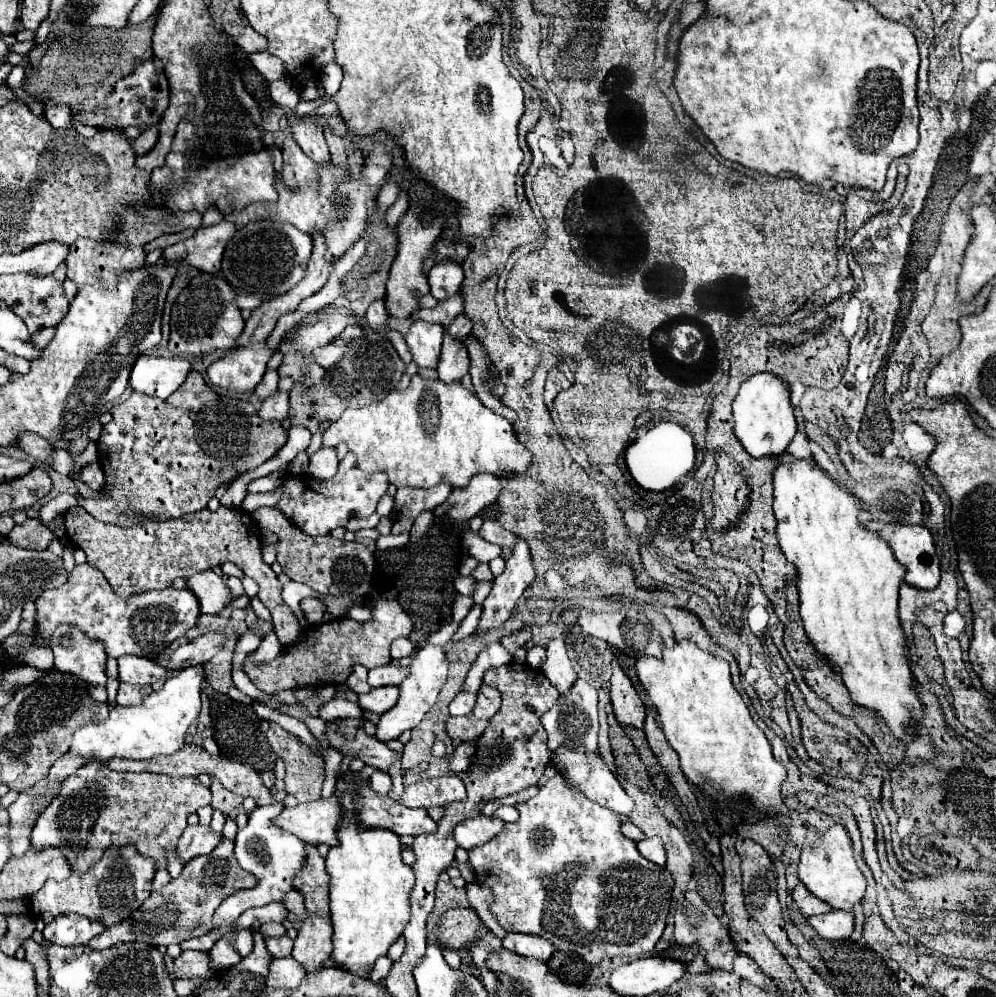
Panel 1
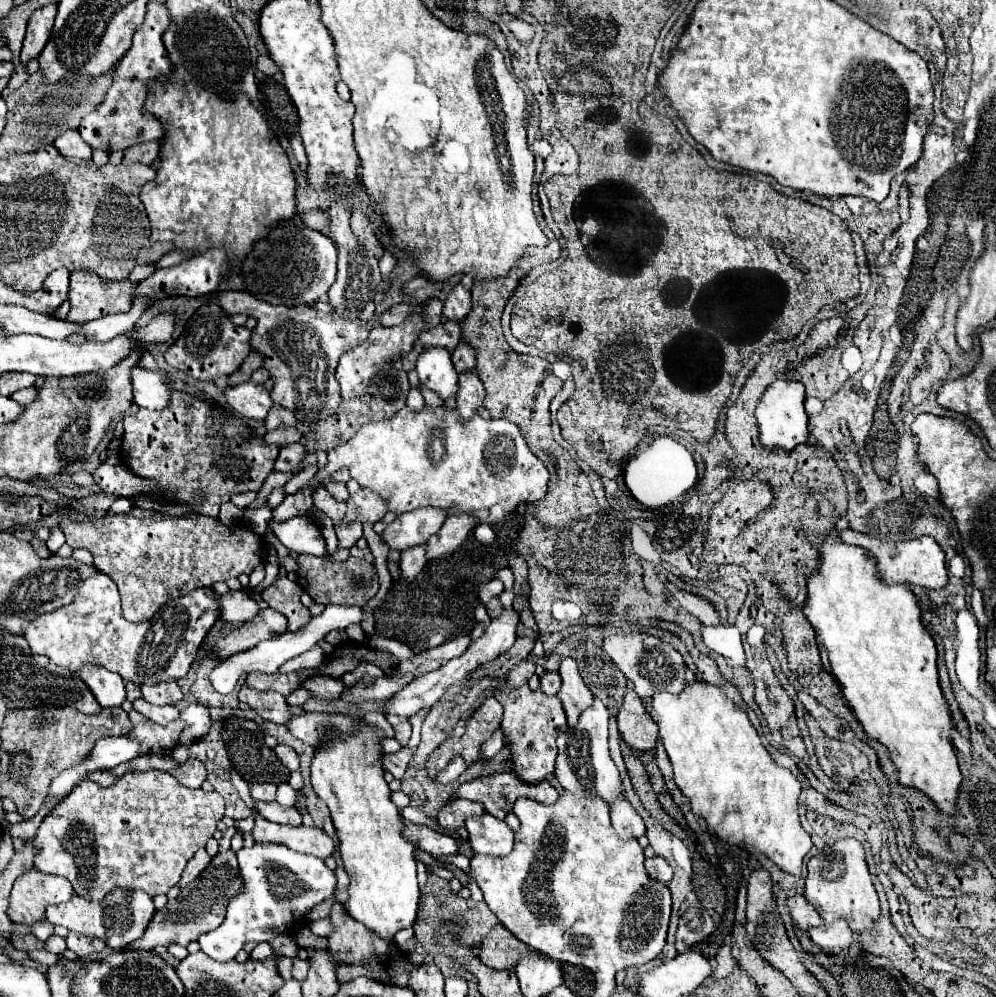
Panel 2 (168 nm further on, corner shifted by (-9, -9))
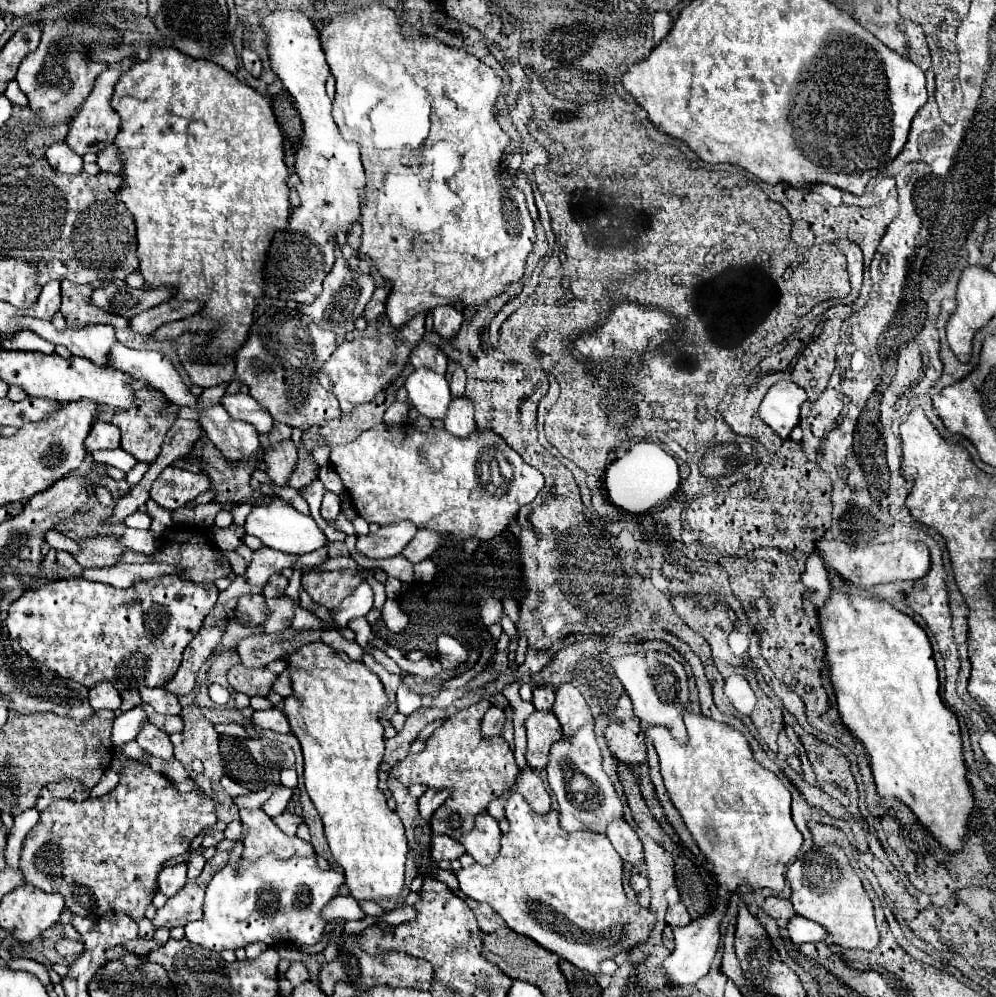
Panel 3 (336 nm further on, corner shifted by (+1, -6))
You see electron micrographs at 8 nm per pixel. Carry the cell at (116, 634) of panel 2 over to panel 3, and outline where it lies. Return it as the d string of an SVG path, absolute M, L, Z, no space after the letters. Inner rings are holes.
M179 576L167 578L141 580L127 590L85 578L57 580L37 590L25 590L9 608L9 636L35 664L47 666L57 676L79 682L85 688L93 688L97 682L111 682L117 690L137 690L139 686L161 688L177 672L185 646L199 632L219 594L215 584L197 584Z

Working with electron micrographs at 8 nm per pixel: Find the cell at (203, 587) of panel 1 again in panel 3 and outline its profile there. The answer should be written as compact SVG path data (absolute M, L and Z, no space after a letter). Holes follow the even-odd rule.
M263 594L241 598L241 602L237 604L235 610L241 610L243 614L249 614L249 618L253 618L253 622L249 622L249 626L257 626L267 620L267 606L265 606Z

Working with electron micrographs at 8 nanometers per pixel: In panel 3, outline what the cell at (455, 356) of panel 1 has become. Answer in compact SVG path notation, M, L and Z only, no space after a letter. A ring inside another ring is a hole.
M453 398L449 406L449 414L445 418L445 430L457 438L467 438L475 432L475 420L473 420L473 404L463 398Z

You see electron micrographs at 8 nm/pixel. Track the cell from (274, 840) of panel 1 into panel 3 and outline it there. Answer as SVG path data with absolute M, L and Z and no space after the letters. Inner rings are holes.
M315 856L289 858L289 860L261 858L257 862L239 860L237 868L227 864L209 882L205 892L205 902L203 902L203 918L197 922L189 922L185 926L185 936L191 942L215 952L245 948L247 944L253 944L253 942L265 942L267 946L275 946L275 944L313 946L325 936L327 920L321 916L321 910L337 896L343 882L345 882L343 874L335 870L321 870L317 866Z

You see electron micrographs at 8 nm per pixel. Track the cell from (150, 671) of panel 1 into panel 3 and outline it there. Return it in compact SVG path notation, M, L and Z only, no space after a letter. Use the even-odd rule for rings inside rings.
M143 688L139 690L141 698L145 704L153 706L155 712L159 714L181 714L181 704L175 694L167 694L165 688Z

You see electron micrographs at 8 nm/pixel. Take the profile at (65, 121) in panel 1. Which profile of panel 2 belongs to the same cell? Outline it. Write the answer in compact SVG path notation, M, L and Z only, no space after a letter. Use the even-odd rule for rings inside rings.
M77 129L63 131L53 141L53 145L59 149L61 155L65 155L71 161L87 161L87 159L91 159L91 147L83 141L83 137L79 135Z

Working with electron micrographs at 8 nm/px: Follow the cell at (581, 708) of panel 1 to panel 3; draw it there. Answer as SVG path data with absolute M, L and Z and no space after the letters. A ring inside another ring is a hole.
M593 724L581 728L571 740L561 738L553 744L549 764L549 786L559 802L559 824L565 832L595 832L605 834L607 826L613 820L623 818L623 804L609 780L609 776L601 768L601 752L595 742Z

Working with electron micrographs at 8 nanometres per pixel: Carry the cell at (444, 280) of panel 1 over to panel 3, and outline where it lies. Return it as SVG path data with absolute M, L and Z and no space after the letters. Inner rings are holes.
M437 306L433 310L433 320L435 320L435 332L445 338L445 340L451 340L455 338L455 334L459 332L461 328L461 322L463 322L463 314L455 308L455 306Z

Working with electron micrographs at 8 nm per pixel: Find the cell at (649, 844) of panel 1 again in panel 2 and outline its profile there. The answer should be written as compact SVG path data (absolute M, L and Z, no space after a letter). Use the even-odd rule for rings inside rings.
M655 855L651 859L645 859L645 867L647 867L647 873L651 877L655 877L657 881L663 881L663 883L669 883L671 877L673 877L673 869L669 867L667 861L663 861L663 857Z

